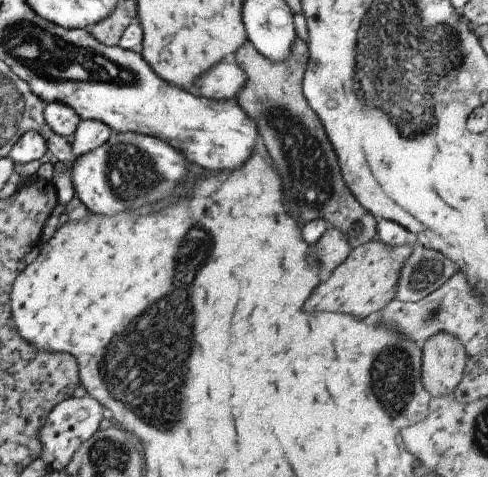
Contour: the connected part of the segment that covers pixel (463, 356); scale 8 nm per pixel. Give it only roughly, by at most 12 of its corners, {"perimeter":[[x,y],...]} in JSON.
{"perimeter":[[453,335],[430,336],[422,383],[432,397],[455,392],[469,354]]}

